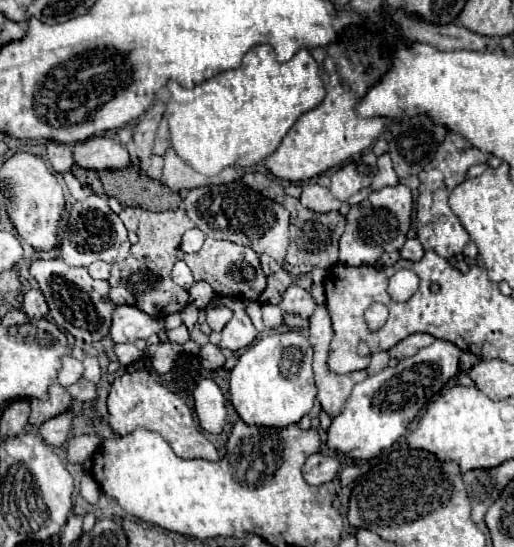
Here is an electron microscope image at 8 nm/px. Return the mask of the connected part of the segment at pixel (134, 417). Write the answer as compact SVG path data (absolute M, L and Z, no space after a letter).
M135 370L135 372L125 372L123 376L115 378L107 396L107 410L109 410L109 426L119 436L125 436L137 428L145 428L145 430L161 434L169 442L173 452L181 458L219 460L217 448L195 426L193 410L185 404L183 398L167 390L163 384L155 382L149 372Z

